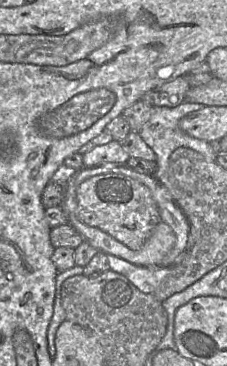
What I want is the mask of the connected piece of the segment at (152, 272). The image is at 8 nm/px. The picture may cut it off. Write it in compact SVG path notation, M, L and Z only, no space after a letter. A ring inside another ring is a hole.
M111 254L106 256L110 270L127 277L143 293L154 293L171 268L137 266Z

